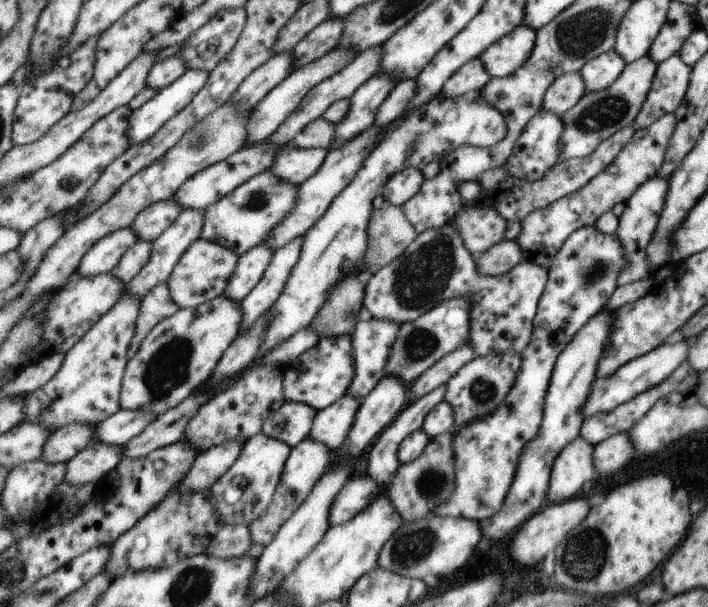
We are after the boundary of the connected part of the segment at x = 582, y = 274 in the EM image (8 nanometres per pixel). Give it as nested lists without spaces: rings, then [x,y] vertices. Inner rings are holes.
[[[594,226],[578,228],[578,230],[571,234],[569,238],[566,239],[566,242],[562,244],[562,248],[559,250],[559,256],[555,256],[555,264],[550,264],[550,267],[548,268],[547,280],[545,281],[545,286],[541,291],[541,296],[539,297],[539,302],[537,302],[536,306],[536,313],[534,319],[532,320],[533,330],[531,331],[530,343],[527,344],[526,350],[520,354],[522,358],[521,370],[519,371],[518,378],[515,379],[514,387],[511,388],[510,394],[507,395],[506,402],[503,403],[503,406],[499,407],[497,411],[491,412],[491,416],[485,416],[485,418],[481,418],[481,420],[477,420],[477,422],[471,422],[471,424],[467,424],[466,427],[459,428],[457,432],[454,432],[453,429],[452,435],[454,436],[454,457],[456,458],[455,492],[445,504],[439,504],[439,508],[436,509],[433,514],[443,517],[463,517],[469,520],[482,521],[485,518],[493,516],[493,514],[499,510],[499,506],[501,506],[501,504],[503,504],[506,500],[505,492],[507,492],[507,488],[511,486],[513,474],[515,474],[517,464],[519,464],[519,456],[522,455],[522,452],[526,448],[526,444],[538,435],[538,432],[542,426],[543,403],[546,402],[547,387],[550,384],[550,378],[554,370],[555,363],[558,360],[558,356],[570,344],[570,340],[574,338],[574,335],[577,334],[577,332],[581,330],[581,328],[585,326],[585,324],[589,322],[594,315],[597,315],[610,300],[611,295],[613,295],[614,291],[617,290],[618,274],[619,271],[622,270],[623,266],[625,266],[625,263],[626,259],[623,256],[622,243],[618,239],[618,236],[609,236],[609,234],[603,234]]]

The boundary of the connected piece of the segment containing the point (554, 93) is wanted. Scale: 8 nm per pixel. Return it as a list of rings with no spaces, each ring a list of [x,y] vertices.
[[[580,73],[559,76],[547,88],[541,110],[555,112],[561,117],[578,104],[586,91],[586,85]]]

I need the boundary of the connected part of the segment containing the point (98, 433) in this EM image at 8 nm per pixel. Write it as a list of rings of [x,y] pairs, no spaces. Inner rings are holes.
[[[122,408],[115,416],[97,423],[93,441],[124,446],[133,438],[137,438],[157,418],[159,418],[159,414],[155,414],[153,410],[125,410]]]

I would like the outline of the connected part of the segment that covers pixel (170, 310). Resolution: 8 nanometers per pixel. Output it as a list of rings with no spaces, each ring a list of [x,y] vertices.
[[[168,283],[159,284],[157,288],[149,292],[142,299],[139,318],[137,319],[138,331],[133,338],[133,344],[129,347],[128,358],[132,359],[141,343],[149,336],[149,333],[166,318],[171,318],[179,312],[180,306],[171,296],[170,285]]]

